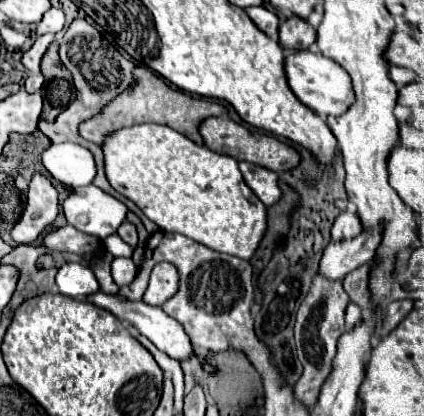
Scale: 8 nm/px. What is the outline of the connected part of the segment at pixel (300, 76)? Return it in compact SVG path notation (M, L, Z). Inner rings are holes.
M312 51L292 53L292 55L286 57L284 69L286 69L288 85L294 91L294 95L306 107L310 107L314 113L318 113L322 117L340 117L356 101L354 91L352 91L352 81L348 77L348 73L340 65L336 65L336 61L332 61L332 59L324 57L324 55L316 55Z

